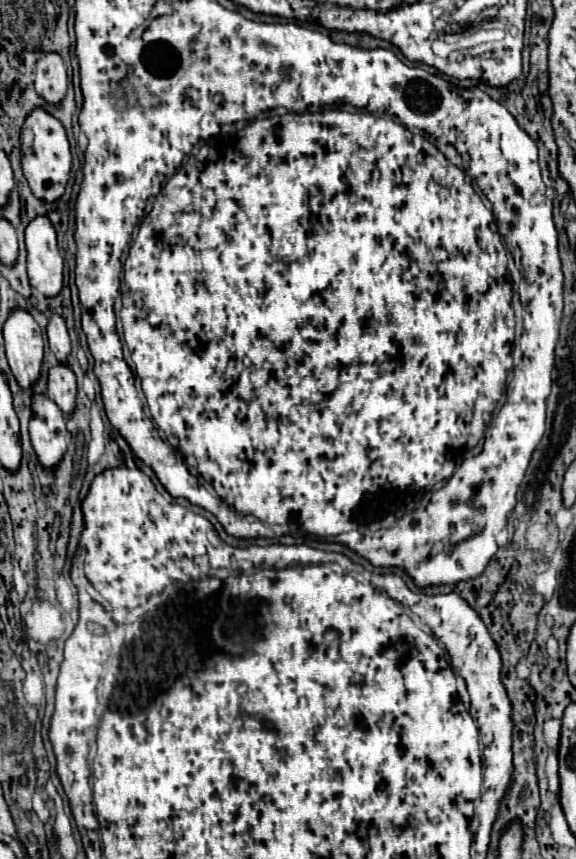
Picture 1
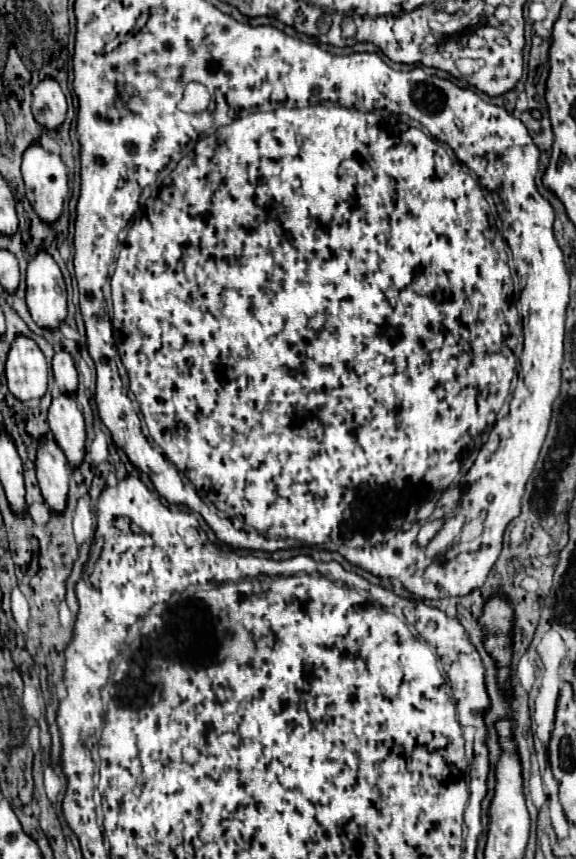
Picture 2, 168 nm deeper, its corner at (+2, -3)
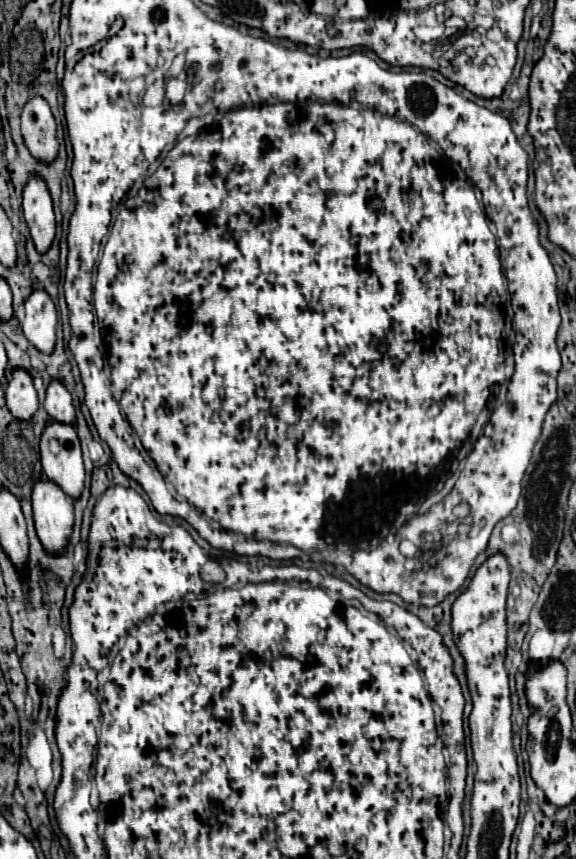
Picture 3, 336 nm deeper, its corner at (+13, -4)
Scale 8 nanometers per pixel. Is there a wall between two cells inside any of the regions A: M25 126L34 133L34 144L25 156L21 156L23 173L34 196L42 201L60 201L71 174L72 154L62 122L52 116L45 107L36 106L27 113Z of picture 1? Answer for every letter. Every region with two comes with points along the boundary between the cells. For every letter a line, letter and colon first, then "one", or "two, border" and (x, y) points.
A: one

